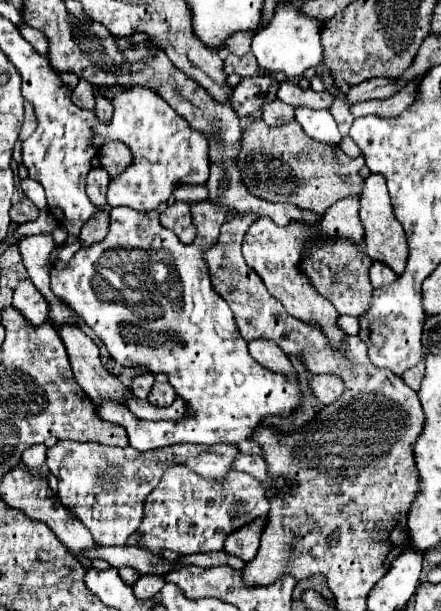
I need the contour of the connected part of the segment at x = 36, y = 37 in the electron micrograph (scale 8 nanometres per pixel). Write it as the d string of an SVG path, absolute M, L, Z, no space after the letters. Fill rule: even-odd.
M21 24L19 26L19 32L25 36L25 40L35 48L35 50L39 50L45 58L47 58L47 46L45 46L45 34L41 34L39 30L33 30L33 28L29 28L29 26L25 26L25 24Z

